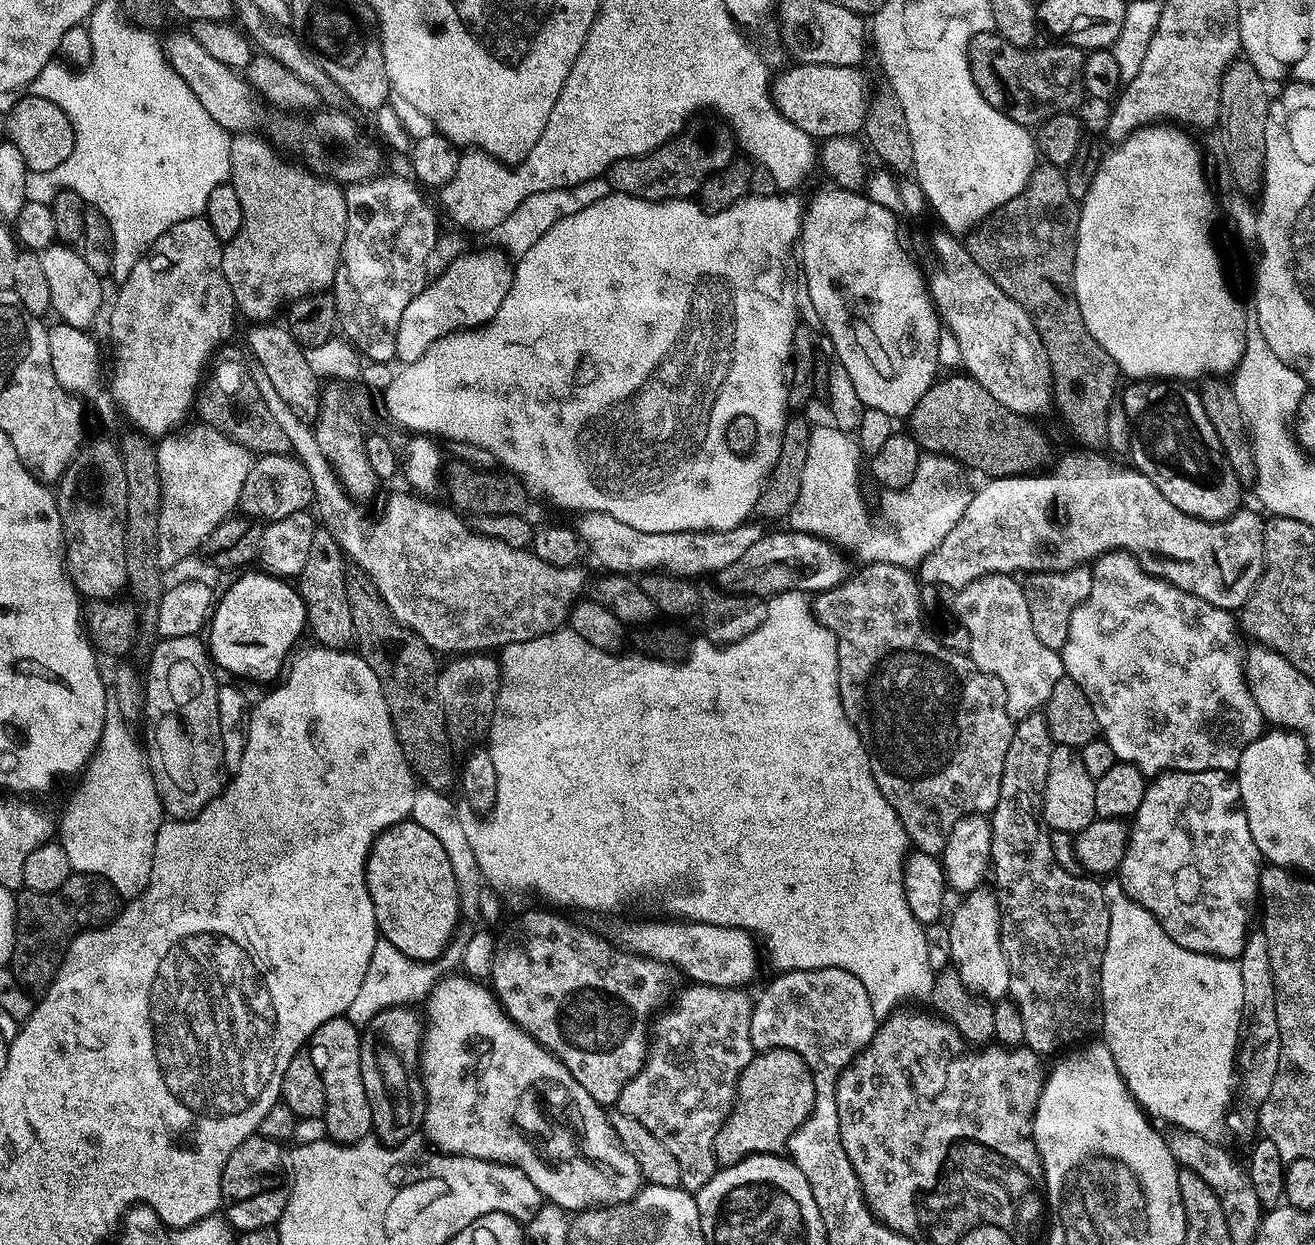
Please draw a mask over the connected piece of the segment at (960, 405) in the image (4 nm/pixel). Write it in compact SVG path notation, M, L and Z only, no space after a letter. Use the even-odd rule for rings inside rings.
M948 374L944 380L943 378L937 379L933 381L931 389L926 392L919 399L918 404L915 409L911 412L908 417L908 423L910 423L909 431L914 436L917 444L920 445L923 451L927 453L938 453L941 455L947 455L957 463L960 463L963 467L970 467L974 470L980 470L982 473L986 474L985 477L991 479L1000 479L1002 477L1010 477L1010 476L1020 476L1020 475L1029 475L1037 473L1040 469L1043 469L1044 465L1047 464L1050 458L1050 444L1047 438L1044 436L1043 432L1035 425L1037 424L1035 421L1032 421L1027 416L1022 416L1018 414L1016 411L1010 410L1009 407L1002 405L998 399L994 398L992 394L981 383L978 383L976 379L972 378L967 374L961 374L961 376L954 376L958 374Z

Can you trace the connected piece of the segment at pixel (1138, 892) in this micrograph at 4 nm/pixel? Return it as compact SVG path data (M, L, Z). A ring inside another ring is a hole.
M1206 770L1205 772L1167 772L1161 774L1149 783L1144 791L1142 806L1138 806L1135 816L1130 820L1130 833L1126 854L1122 858L1118 869L1118 883L1124 887L1124 893L1134 902L1138 902L1154 918L1171 932L1174 942L1191 952L1204 952L1208 956L1221 956L1223 960L1236 960L1244 949L1244 939L1250 931L1248 918L1252 914L1252 904L1257 903L1260 891L1260 870L1262 857L1258 846L1252 841L1250 826L1246 822L1244 805L1240 802L1240 787L1236 784L1233 773L1219 772L1218 770Z

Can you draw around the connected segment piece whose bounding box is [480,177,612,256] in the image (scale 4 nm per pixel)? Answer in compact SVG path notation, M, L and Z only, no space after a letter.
M605 177L588 179L586 182L571 185L562 189L546 190L542 193L522 200L512 214L505 218L498 226L484 232L481 235L481 243L486 246L497 246L512 256L521 256L564 217L570 217L594 202L602 201L611 195L611 184Z

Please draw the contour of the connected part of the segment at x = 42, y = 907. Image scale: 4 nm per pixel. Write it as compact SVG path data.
M70 874L56 890L49 893L36 893L32 889L24 888L15 893L16 898L16 929L14 930L14 950L10 967L14 978L29 994L42 994L56 977L64 954L70 942L79 932L87 932L93 928L107 925L118 915L118 897L107 880L91 874Z

